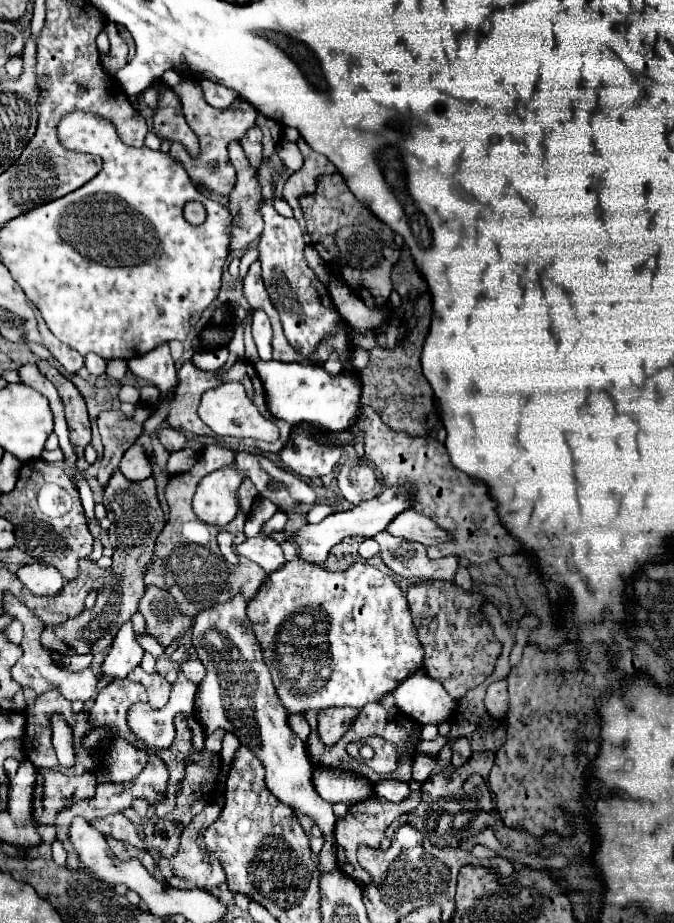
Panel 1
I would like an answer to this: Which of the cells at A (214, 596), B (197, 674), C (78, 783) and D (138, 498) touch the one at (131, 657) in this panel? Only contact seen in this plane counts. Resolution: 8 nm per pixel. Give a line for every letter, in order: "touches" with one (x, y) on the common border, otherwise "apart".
A: apart
B: apart
C: apart
D: touches (120, 627)

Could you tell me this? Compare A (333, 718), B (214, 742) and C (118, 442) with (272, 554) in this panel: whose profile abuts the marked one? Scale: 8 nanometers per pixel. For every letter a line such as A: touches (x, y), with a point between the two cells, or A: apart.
A: apart
B: apart
C: apart

